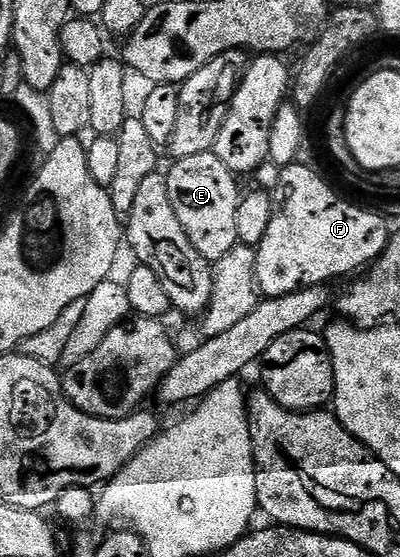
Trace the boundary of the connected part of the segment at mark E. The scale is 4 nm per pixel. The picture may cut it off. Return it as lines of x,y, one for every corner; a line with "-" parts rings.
214,152
190,155
181,161
171,162
172,170
167,170
170,187
170,203
174,203
174,215
182,223
182,231
190,243
209,263
217,263
238,242
237,214
242,198
242,190
236,186
237,174
231,173

